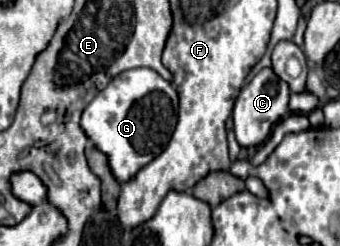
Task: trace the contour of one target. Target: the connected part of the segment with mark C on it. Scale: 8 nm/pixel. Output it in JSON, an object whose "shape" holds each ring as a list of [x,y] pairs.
{"shape":[[[271,67],[261,69],[239,93],[235,107],[233,107],[233,125],[235,125],[235,135],[241,147],[257,147],[261,145],[269,135],[277,119],[285,117],[289,113],[289,85],[281,81]]]}

